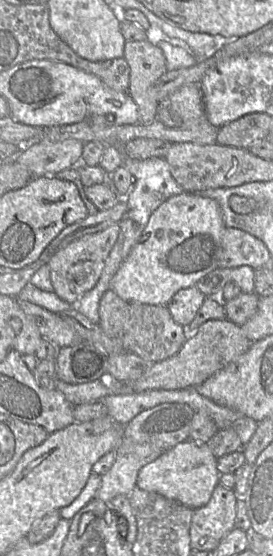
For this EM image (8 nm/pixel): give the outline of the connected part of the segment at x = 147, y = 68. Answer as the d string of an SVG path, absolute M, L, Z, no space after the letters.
M149 40L126 41L123 58L130 67L128 94L139 111L136 124L150 124L156 120L159 105L155 82L167 72L163 51Z

